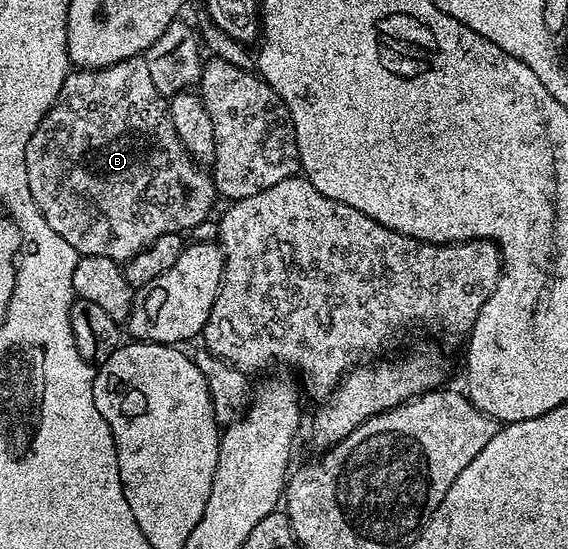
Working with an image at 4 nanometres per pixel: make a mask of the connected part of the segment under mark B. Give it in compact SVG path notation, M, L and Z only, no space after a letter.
M132 56L106 68L70 71L57 103L41 119L31 142L27 142L25 165L31 198L35 198L45 217L52 217L53 196L61 203L65 220L53 218L49 225L63 242L71 242L78 257L98 256L124 262L155 242L155 238L172 232L188 233L207 219L206 173L204 176L193 162L186 168L161 165L161 131L169 127L166 97L155 90L151 70L147 70L147 62L141 56Z

